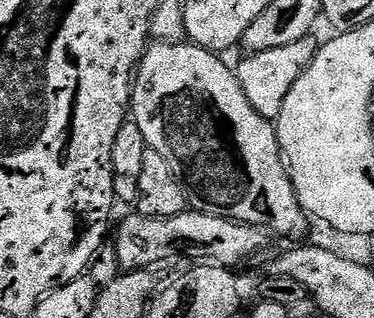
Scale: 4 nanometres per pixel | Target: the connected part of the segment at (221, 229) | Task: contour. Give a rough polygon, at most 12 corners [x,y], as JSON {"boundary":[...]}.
{"boundary":[[134,212],[117,229],[117,264],[172,257],[238,267],[271,240],[229,217]]}

